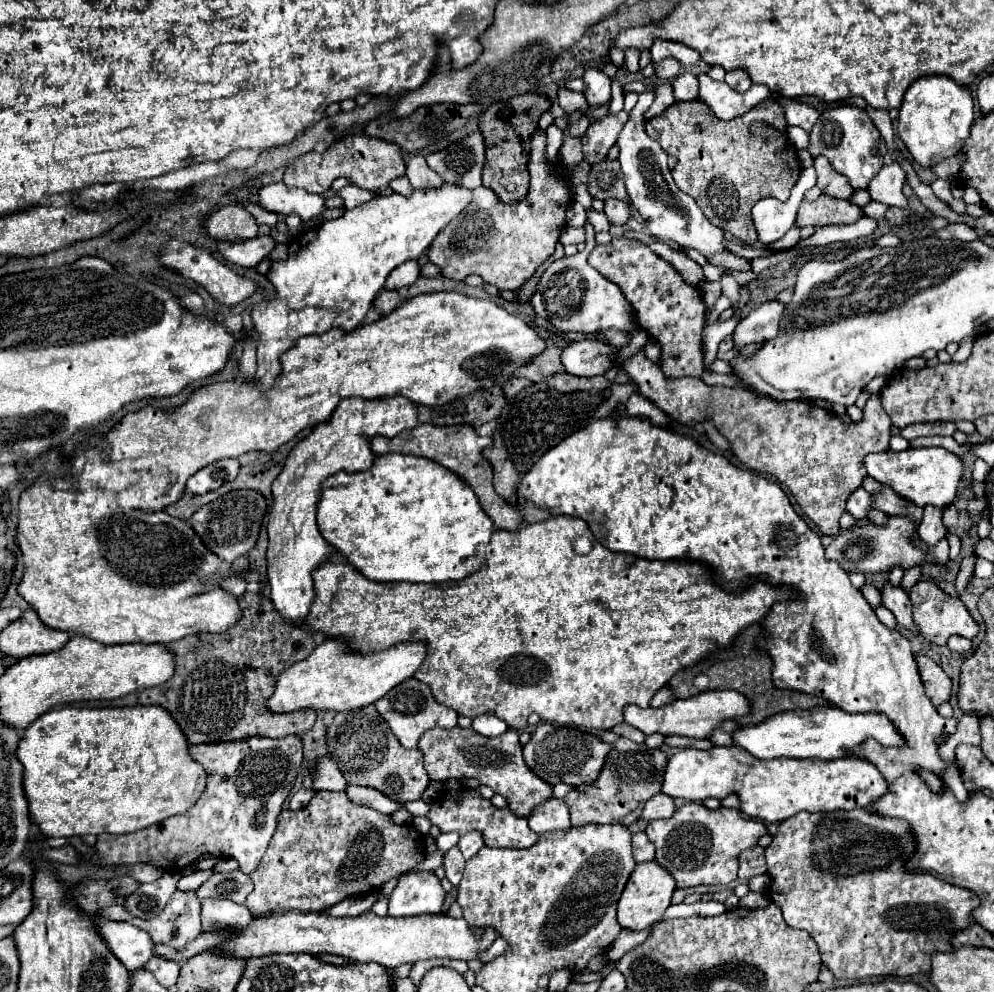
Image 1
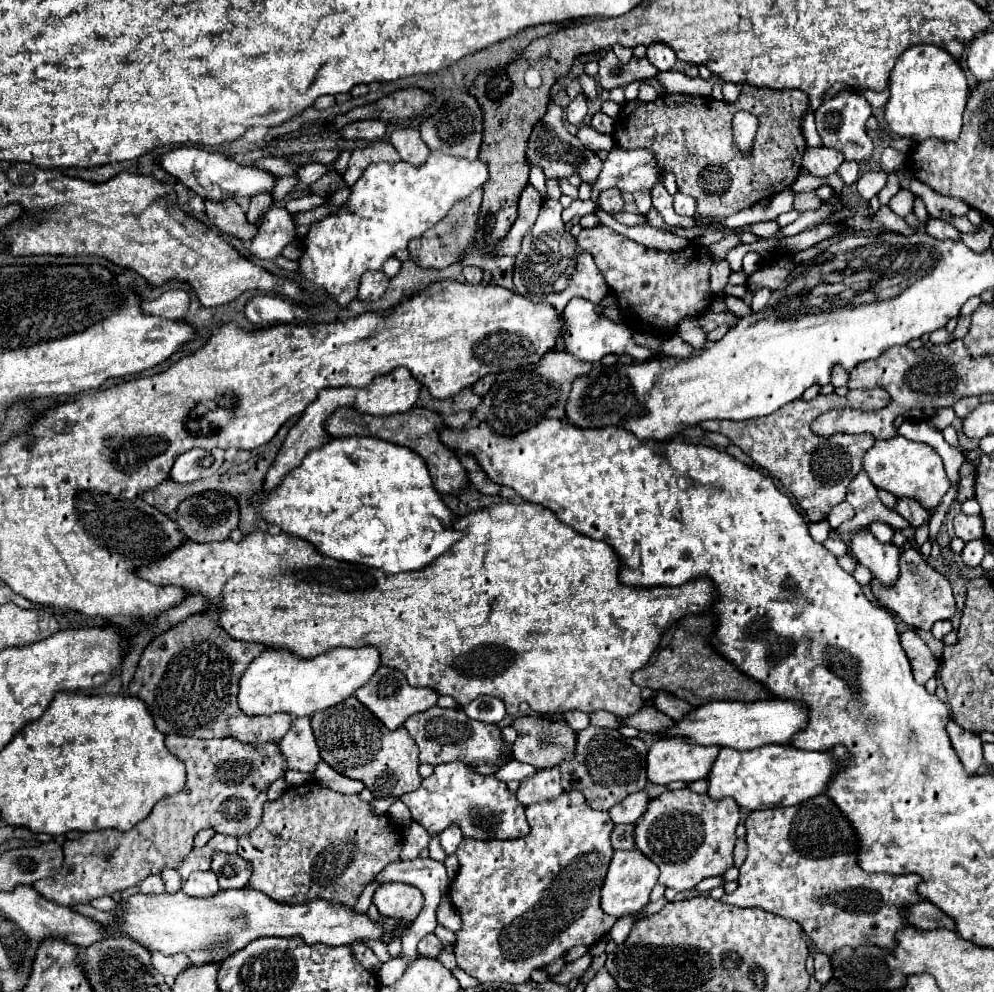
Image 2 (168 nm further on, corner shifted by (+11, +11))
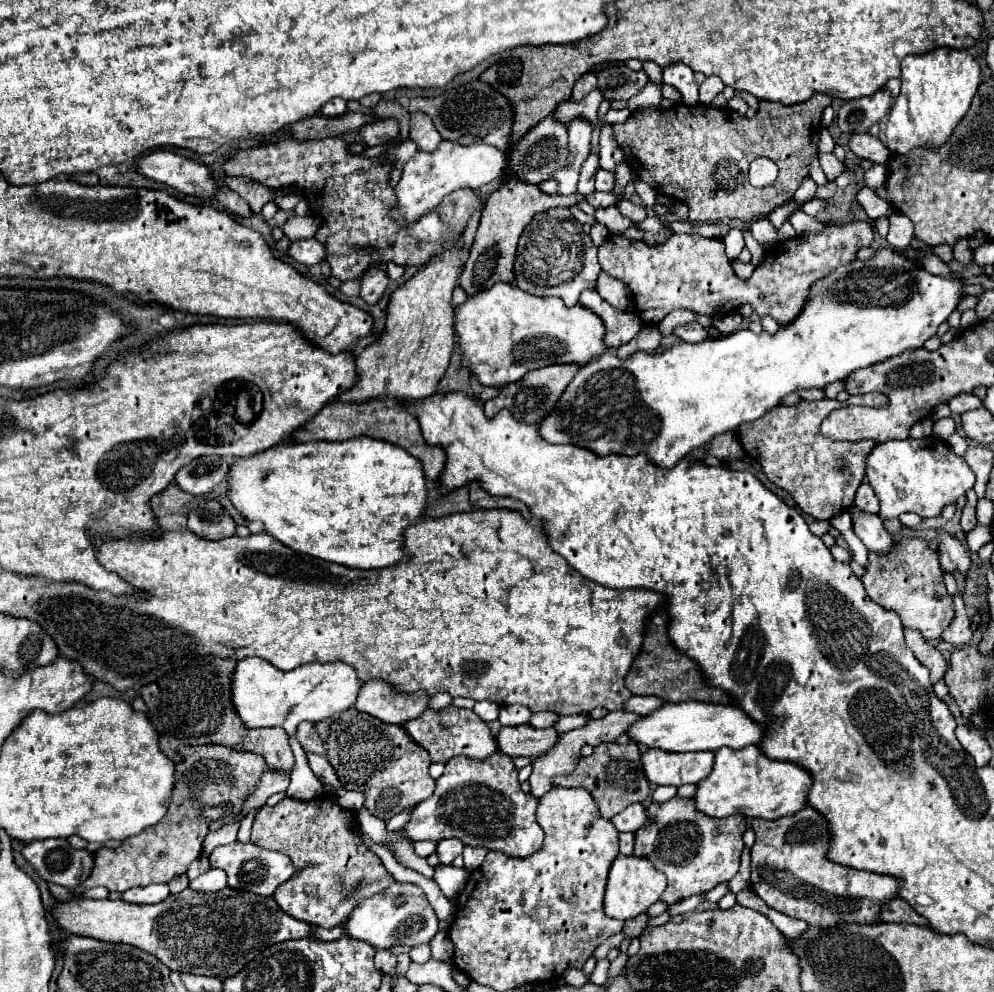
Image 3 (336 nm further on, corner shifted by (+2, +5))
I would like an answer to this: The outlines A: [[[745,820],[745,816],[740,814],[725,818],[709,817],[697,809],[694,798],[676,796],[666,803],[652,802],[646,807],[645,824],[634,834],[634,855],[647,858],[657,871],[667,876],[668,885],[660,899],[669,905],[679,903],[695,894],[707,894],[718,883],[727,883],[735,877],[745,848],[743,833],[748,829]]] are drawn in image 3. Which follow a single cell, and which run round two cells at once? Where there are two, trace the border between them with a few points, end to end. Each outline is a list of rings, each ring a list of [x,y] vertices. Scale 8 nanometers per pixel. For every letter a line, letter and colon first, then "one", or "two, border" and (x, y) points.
A: one

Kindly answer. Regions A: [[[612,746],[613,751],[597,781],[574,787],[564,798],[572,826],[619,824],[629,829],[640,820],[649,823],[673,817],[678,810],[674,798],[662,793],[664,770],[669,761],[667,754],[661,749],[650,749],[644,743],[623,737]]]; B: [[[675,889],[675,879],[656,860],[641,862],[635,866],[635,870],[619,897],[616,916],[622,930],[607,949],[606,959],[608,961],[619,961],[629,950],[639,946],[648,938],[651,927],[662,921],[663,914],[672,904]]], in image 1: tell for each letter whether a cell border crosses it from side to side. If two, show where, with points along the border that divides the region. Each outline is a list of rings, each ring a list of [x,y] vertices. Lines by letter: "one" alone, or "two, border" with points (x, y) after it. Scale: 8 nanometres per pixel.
A: two, border (661, 793), (656, 793), (644, 804), (639, 814), (640, 819)
B: two, border (622, 928), (636, 930), (649, 929)

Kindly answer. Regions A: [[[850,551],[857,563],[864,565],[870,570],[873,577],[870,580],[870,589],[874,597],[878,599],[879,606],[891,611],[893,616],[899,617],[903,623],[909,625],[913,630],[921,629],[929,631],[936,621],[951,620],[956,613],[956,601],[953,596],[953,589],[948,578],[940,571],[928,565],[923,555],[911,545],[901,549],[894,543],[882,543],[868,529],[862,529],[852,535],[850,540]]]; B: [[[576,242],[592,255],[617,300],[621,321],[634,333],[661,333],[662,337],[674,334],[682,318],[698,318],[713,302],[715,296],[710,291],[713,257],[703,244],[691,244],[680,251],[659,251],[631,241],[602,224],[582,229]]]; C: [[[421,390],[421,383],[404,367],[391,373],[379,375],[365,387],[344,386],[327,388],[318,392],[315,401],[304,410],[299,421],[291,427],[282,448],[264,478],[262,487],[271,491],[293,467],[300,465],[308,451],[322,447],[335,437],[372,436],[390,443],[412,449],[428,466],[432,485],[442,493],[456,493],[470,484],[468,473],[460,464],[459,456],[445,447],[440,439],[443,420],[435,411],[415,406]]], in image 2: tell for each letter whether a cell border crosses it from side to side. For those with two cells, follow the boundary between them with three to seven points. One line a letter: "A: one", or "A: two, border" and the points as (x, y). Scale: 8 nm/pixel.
A: two, border (902, 549), (898, 558), (899, 572), (891, 583), (885, 583), (873, 577)
B: one
C: two, border (414, 406), (384, 416), (340, 406), (323, 422), (324, 430), (331, 437)

